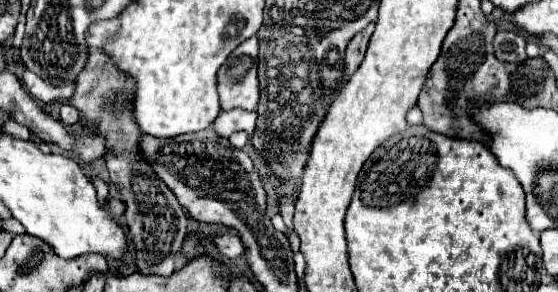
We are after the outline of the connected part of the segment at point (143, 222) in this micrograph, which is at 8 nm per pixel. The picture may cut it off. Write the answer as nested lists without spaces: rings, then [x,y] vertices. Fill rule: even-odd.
[[[119,18],[91,24],[87,32],[89,60],[77,78],[71,100],[49,102],[45,104],[45,112],[67,102],[85,116],[85,128],[93,136],[103,136],[107,140],[107,148],[111,148],[111,152],[107,152],[105,164],[111,182],[117,186],[127,206],[125,220],[135,244],[137,272],[143,276],[171,276],[175,272],[175,254],[181,250],[183,238],[187,234],[187,216],[175,194],[167,188],[167,184],[163,184],[163,180],[159,180],[159,176],[155,176],[155,172],[151,172],[151,164],[139,152],[139,136],[143,134],[139,132],[135,114],[131,112],[135,80],[131,80],[131,76],[123,76],[123,72],[119,72],[119,68],[115,68],[111,58],[103,52],[103,46],[107,40],[111,40],[111,36],[115,36],[115,32],[119,32]]]

